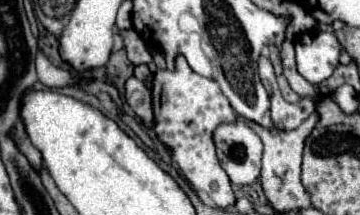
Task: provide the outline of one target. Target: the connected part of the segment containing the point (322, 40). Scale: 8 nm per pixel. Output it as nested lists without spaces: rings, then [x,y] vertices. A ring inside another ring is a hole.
[[[306,31],[294,41],[298,73],[312,85],[320,85],[338,65],[340,43],[334,33]]]

